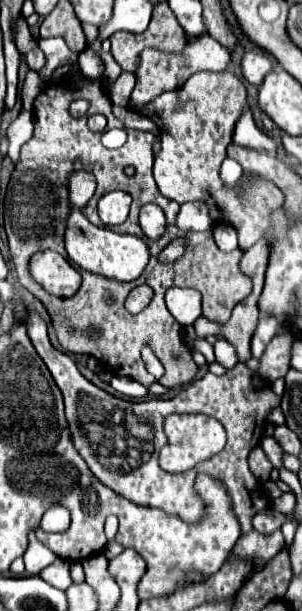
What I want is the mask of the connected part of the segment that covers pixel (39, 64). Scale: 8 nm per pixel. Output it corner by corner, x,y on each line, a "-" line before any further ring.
23,17
17,21
17,49
33,71
41,71
45,67
45,55
39,48
37,40
31,37

